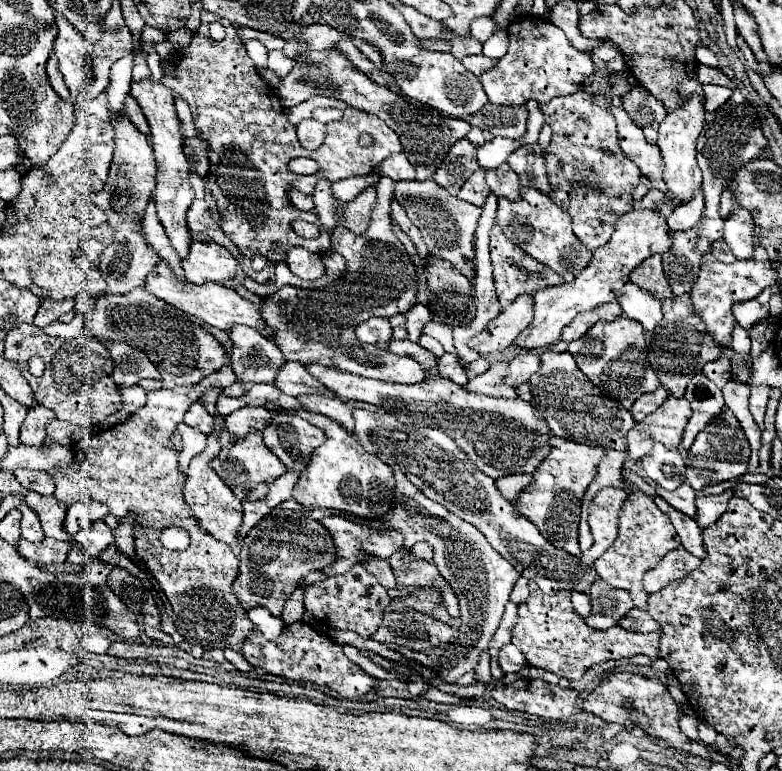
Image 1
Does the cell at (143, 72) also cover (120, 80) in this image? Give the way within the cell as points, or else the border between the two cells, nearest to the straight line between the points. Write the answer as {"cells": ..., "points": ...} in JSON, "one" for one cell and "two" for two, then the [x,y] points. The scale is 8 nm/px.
{"cells":"two","points":[[132,81],[132,69],[134,66],[134,60],[141,53]]}

